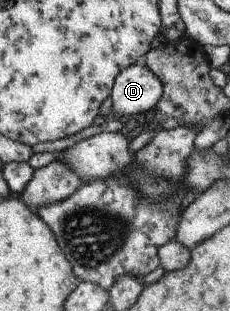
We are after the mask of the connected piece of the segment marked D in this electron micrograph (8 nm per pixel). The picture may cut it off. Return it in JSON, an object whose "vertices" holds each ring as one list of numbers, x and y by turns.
{"vertices":[[140,61,124,68,111,87,112,109,121,117,139,116,162,97,161,81]]}

